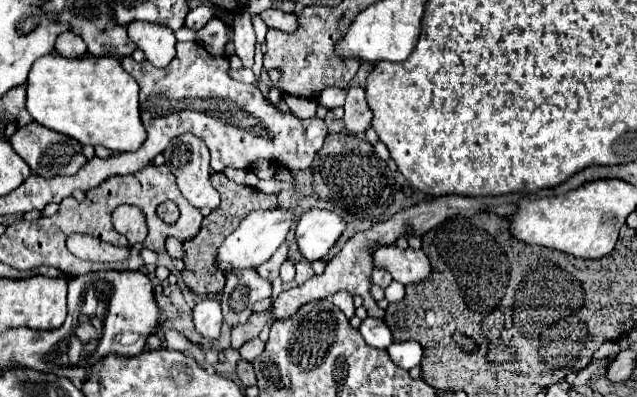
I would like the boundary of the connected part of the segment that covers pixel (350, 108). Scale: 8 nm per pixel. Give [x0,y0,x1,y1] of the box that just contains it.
[344,88,372,134]

